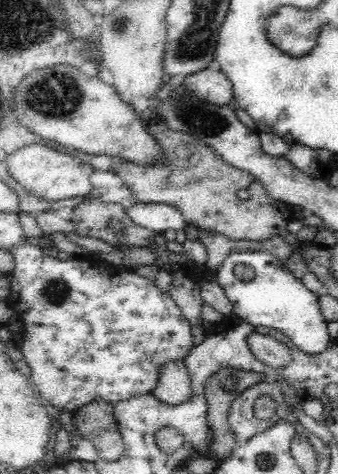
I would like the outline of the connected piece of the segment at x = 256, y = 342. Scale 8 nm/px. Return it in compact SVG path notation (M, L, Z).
M252 332L245 340L252 354L265 365L280 368L291 361L290 349L274 337Z

